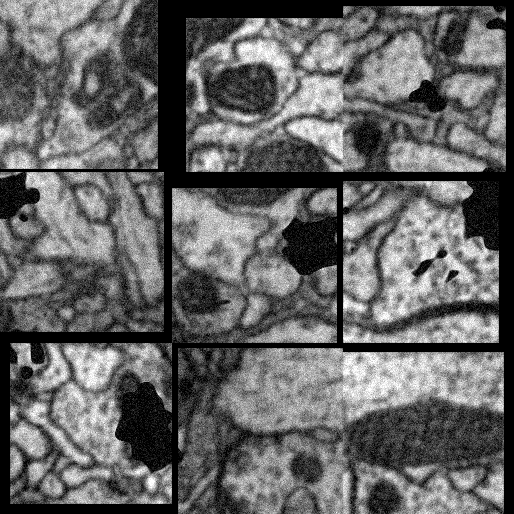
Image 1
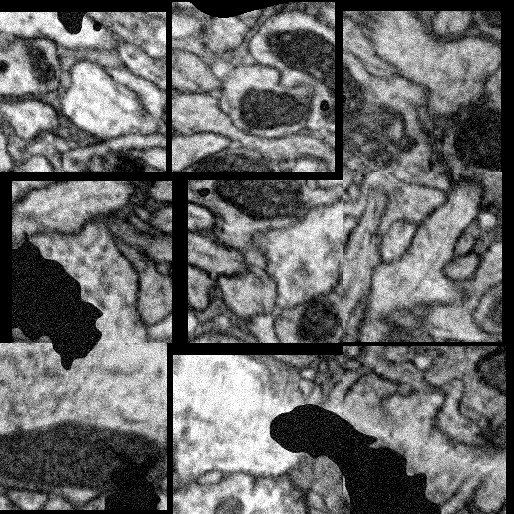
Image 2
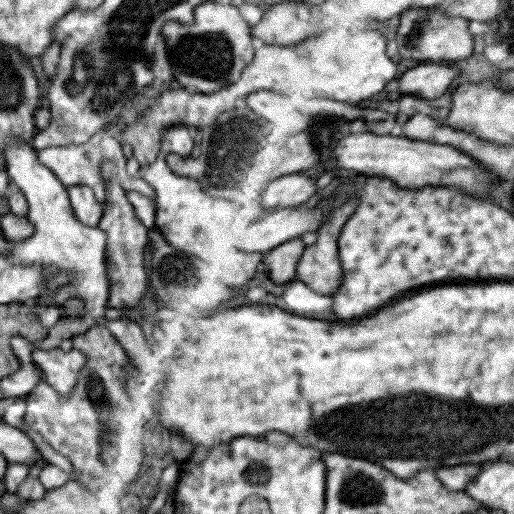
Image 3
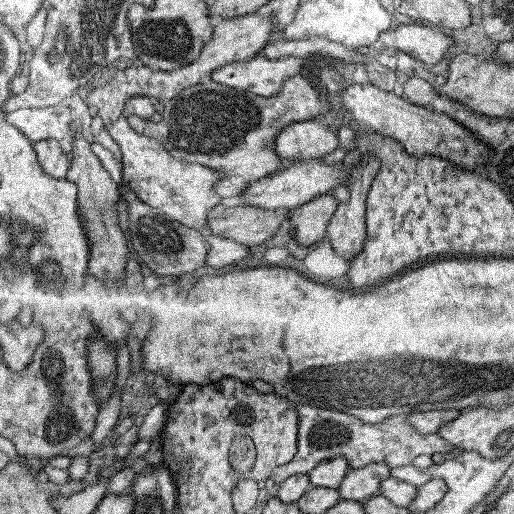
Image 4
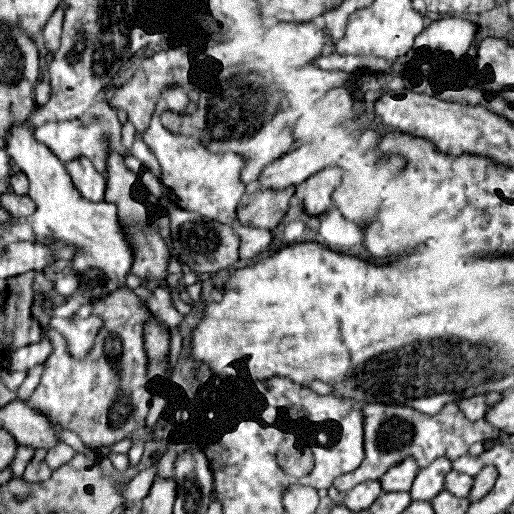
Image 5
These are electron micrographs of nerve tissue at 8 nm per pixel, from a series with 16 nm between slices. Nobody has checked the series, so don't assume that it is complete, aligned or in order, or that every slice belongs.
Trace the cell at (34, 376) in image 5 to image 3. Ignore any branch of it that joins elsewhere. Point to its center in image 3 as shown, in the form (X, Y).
(13, 417)

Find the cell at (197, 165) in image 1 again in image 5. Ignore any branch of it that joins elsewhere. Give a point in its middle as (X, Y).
(191, 178)

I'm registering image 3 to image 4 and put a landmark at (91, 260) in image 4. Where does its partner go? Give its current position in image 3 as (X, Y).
(112, 295)

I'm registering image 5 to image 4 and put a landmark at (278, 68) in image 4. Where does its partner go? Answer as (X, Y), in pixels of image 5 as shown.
(327, 79)

